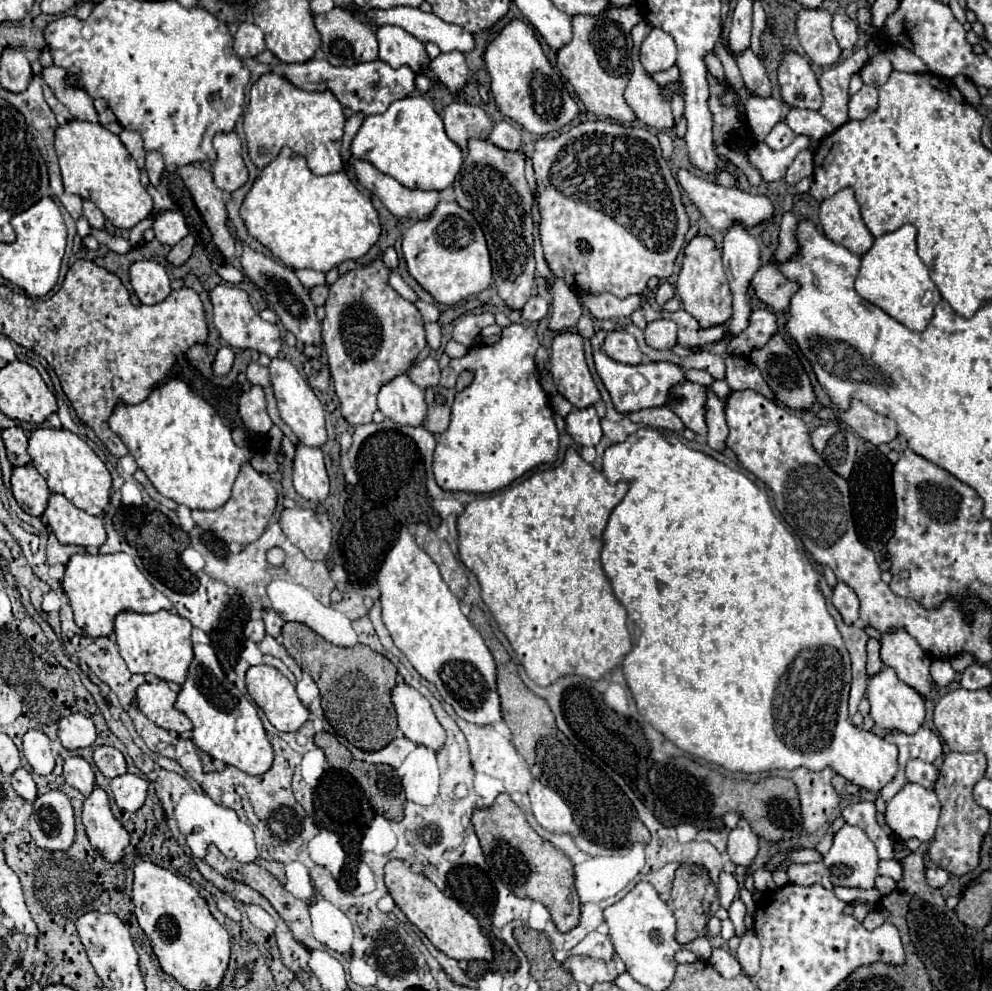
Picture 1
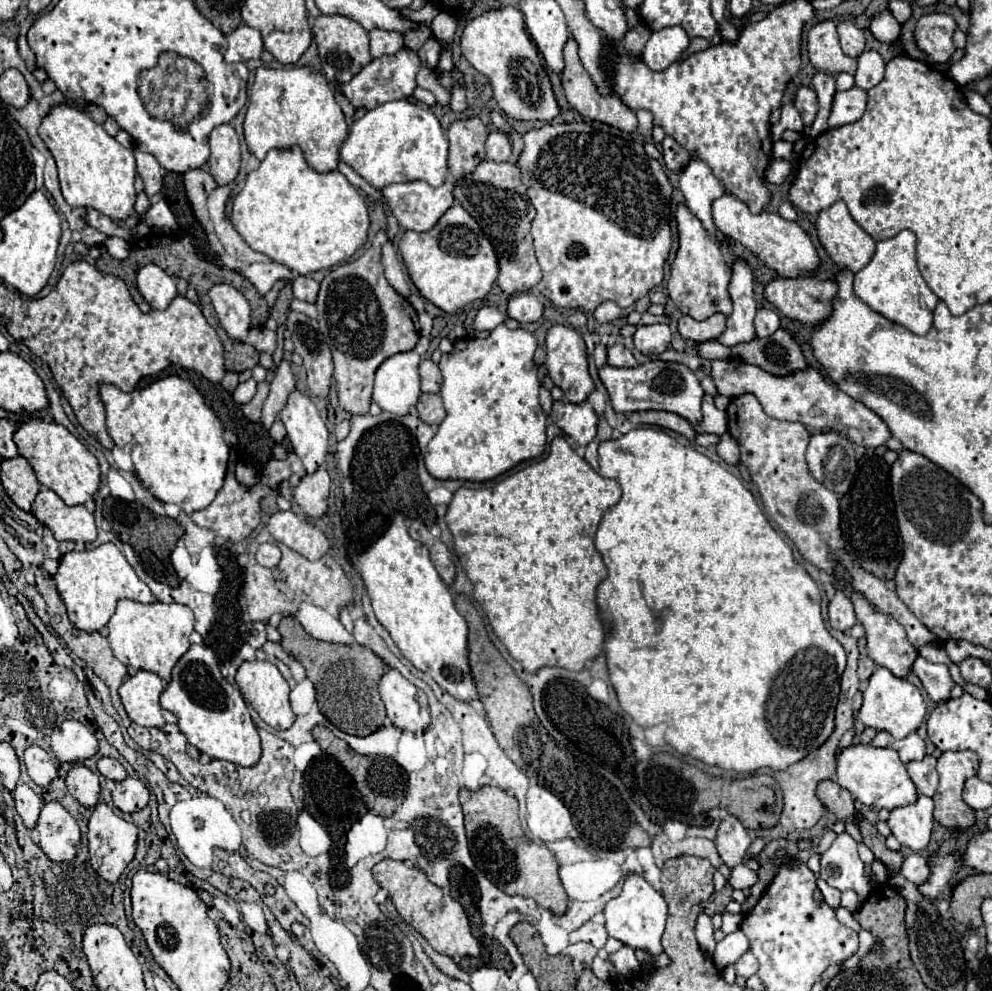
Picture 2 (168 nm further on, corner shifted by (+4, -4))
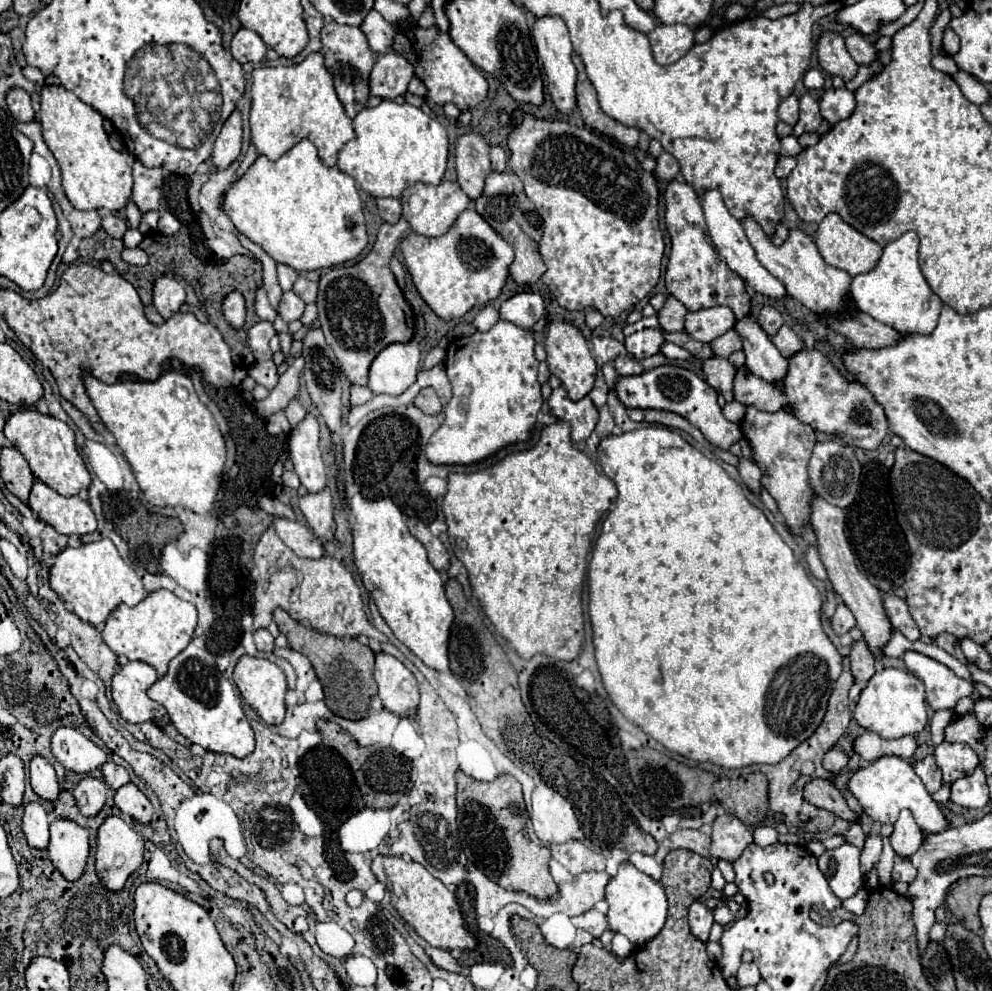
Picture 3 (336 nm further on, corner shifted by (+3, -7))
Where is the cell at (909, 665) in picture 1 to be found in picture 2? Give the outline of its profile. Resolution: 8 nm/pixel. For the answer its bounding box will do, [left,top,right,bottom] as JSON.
[832,562,918,678]

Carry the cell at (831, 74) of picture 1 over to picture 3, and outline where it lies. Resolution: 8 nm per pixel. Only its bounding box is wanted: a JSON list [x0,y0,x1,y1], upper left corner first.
[803,69,825,89]

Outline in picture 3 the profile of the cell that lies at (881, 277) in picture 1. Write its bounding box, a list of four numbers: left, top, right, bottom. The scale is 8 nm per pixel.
[851,231,941,335]

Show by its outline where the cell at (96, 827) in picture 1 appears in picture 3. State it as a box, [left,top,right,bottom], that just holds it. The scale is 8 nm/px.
[95,815,145,891]

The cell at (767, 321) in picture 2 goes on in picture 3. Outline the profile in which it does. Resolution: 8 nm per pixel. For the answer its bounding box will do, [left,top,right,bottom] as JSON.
[757,307,783,335]

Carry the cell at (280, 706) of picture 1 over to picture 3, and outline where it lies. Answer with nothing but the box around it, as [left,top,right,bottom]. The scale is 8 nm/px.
[233,655,285,725]

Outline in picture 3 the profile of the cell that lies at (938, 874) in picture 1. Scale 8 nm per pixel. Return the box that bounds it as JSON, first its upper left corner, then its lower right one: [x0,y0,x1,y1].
[893,857,917,883]

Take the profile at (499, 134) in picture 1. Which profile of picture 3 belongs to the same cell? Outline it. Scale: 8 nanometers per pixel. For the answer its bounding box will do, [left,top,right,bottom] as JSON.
[491,145,507,171]

